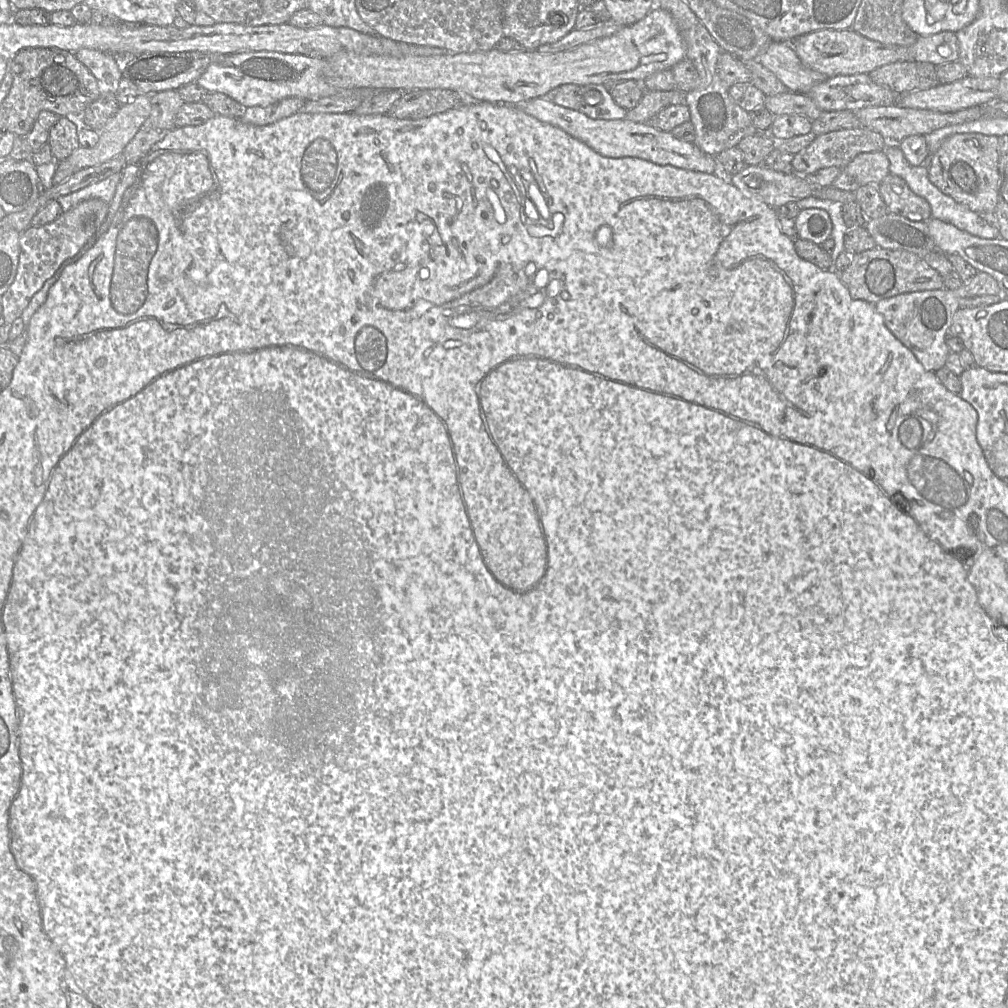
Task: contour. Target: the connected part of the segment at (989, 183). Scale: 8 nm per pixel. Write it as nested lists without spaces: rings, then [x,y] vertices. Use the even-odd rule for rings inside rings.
[[[959,133],[944,139],[928,168],[929,180],[944,194],[978,214],[993,214],[1000,192],[998,136]]]

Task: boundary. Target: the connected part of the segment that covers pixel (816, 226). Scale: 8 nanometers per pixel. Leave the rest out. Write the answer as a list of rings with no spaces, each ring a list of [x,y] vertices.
[[[820,208],[801,209],[795,220],[797,235],[816,244],[824,242],[832,232],[830,215]]]

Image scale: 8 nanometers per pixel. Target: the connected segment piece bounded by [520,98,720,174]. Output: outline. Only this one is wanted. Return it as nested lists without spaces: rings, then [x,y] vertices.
[[[545,98],[523,102],[520,108],[542,122],[561,128],[605,157],[635,157],[659,165],[670,165],[696,172],[720,173],[715,156],[704,153],[695,143],[680,140],[671,132],[659,130],[648,123],[637,123],[627,119],[593,119],[578,110],[560,106]]]

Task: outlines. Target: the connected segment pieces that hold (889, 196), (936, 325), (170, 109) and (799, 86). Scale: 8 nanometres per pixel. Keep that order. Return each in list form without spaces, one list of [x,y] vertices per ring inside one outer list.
[[[889,173],[878,188],[889,212],[916,222],[927,222],[932,217],[929,203],[916,195],[901,177]]]
[[[977,272],[962,285],[950,290],[923,290],[899,294],[875,304],[876,310],[884,317],[885,325],[893,335],[915,355],[926,371],[936,372],[945,366],[950,352],[947,346],[948,329],[959,301],[966,297],[1002,294],[997,281],[985,272]]]
[[[177,90],[147,95],[150,97],[151,113],[123,150],[122,155],[127,164],[139,163],[154,144],[175,128],[175,116],[185,103]]]
[[[772,41],[757,58],[790,92],[807,94],[825,75],[804,66],[791,43]]]

